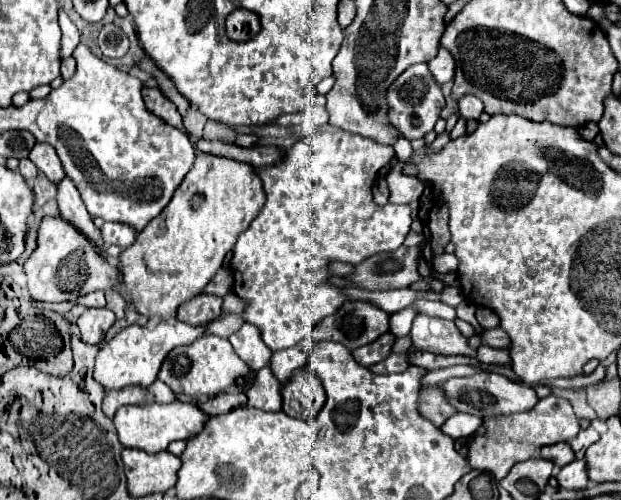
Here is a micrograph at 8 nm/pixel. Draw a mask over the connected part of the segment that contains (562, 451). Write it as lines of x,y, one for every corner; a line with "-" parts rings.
554,444
554,446
542,448
542,458
548,458
550,462
554,462
558,466
566,466
574,460
574,452
568,444

